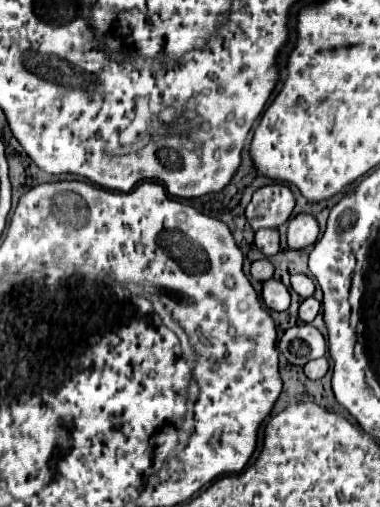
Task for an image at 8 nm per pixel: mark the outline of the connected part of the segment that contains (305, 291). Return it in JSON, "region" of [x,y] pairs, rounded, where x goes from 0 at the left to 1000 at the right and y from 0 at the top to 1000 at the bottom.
{"region":[[[771,542],[766,546],[766,566],[771,566],[771,574],[782,582],[792,582],[803,590],[818,586],[824,574],[829,574],[829,558],[824,558],[824,550],[813,542]]]}

